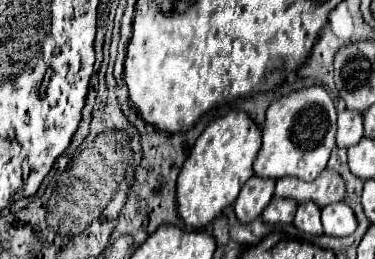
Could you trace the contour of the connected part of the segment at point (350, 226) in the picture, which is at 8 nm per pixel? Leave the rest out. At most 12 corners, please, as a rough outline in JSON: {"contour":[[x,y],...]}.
{"contour":[[344,201],[322,209],[326,235],[356,231],[356,215]]}

